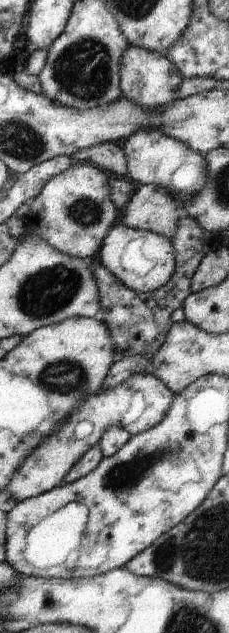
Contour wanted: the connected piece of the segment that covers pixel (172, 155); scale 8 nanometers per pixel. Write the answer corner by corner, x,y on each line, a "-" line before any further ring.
148,128
148,130
139,130
138,133
132,134
128,140
120,143
128,167
127,178
137,185
154,184
160,188
168,188
168,174
170,170
176,170
180,166
182,160
204,160
199,152
194,152
188,144
174,140
166,134
162,134
156,128

